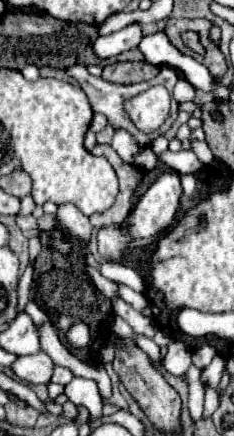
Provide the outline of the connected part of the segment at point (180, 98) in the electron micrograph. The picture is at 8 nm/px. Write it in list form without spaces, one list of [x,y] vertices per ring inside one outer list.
[[[179,79],[175,89],[173,89],[173,97],[177,103],[185,103],[185,101],[193,101],[195,97],[195,87],[187,81],[187,79]]]

